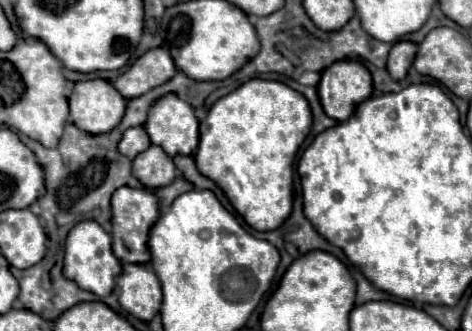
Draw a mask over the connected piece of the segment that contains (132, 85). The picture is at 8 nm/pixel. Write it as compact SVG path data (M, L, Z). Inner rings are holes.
M157 47L141 55L123 75L119 75L113 85L125 99L141 97L153 87L167 83L175 75L175 63L167 47Z

